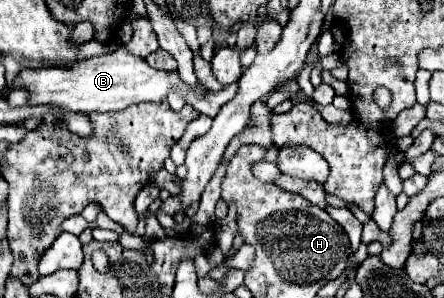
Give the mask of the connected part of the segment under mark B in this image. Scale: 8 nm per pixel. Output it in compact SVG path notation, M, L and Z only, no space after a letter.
M119 47L109 55L77 61L71 69L63 69L63 67L23 69L17 77L17 83L29 91L29 101L35 105L51 103L51 105L61 105L71 111L83 111L83 113L121 111L133 103L143 103L143 101L161 103L167 99L169 89L175 87L181 91L187 105L193 105L193 109L209 115L212 119L237 93L237 83L233 83L233 85L225 85L221 91L203 91L203 95L197 95L197 87L185 85L177 71L157 71L149 67L145 59L131 55L125 47Z

